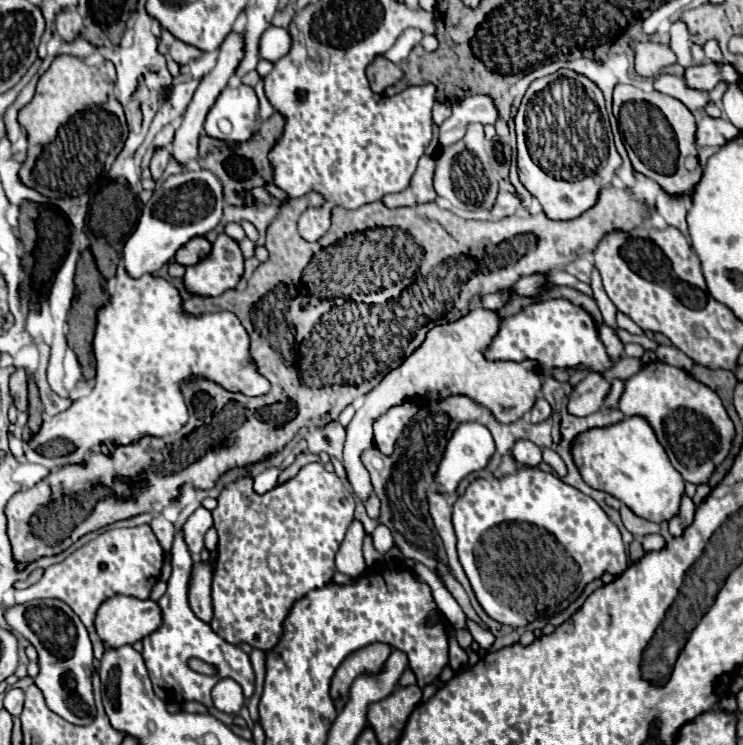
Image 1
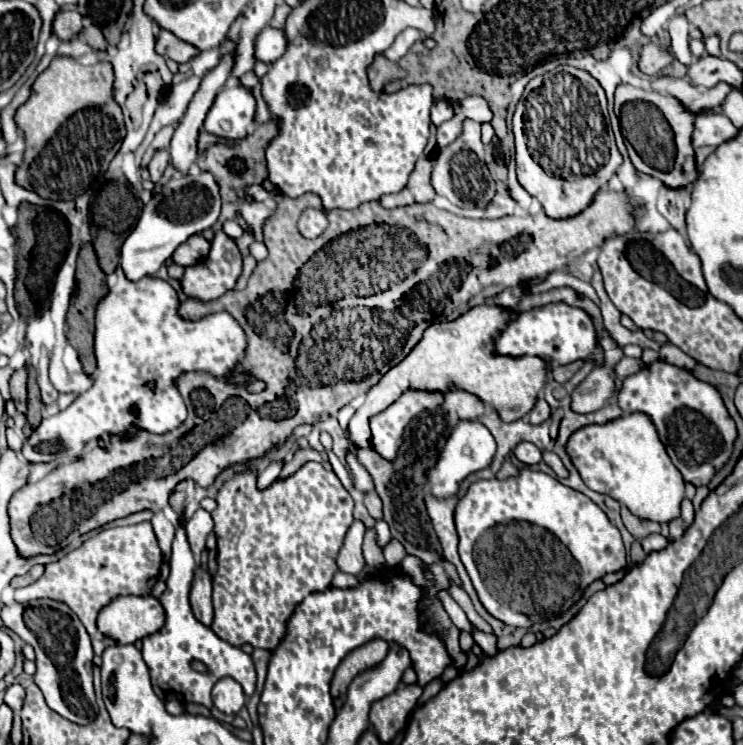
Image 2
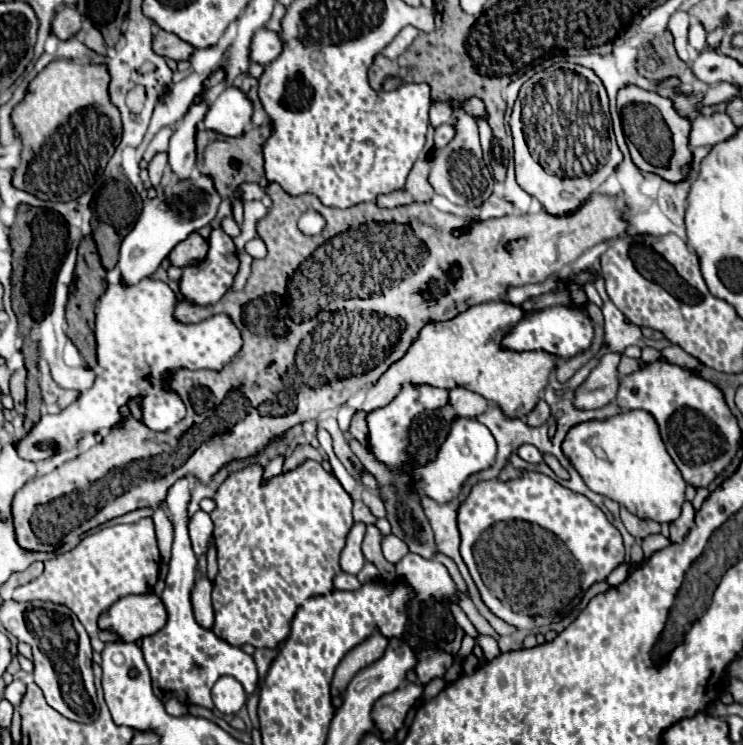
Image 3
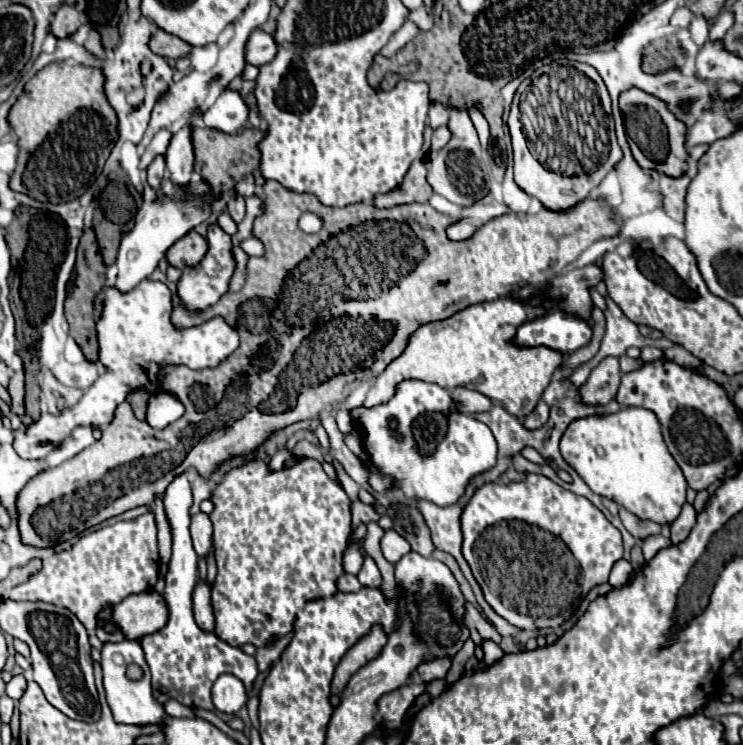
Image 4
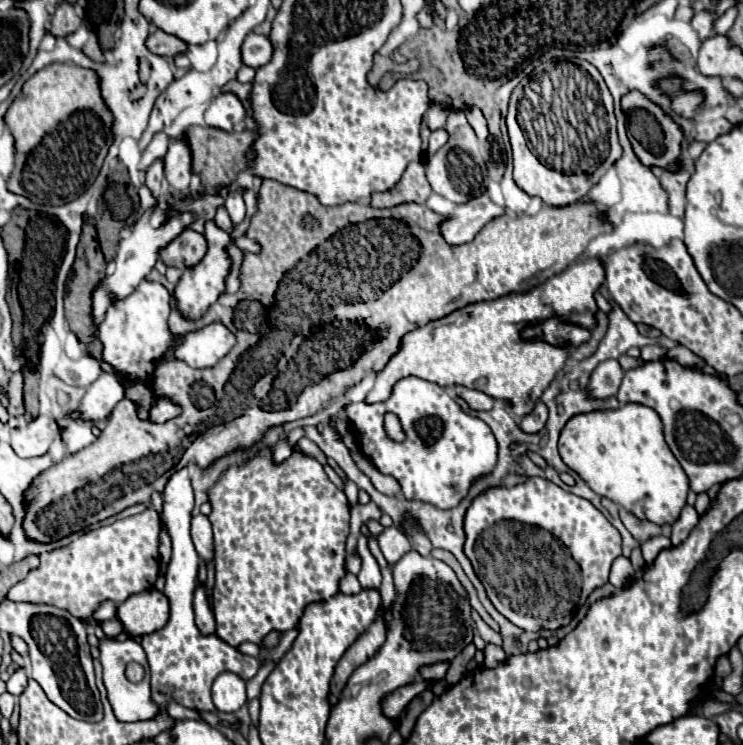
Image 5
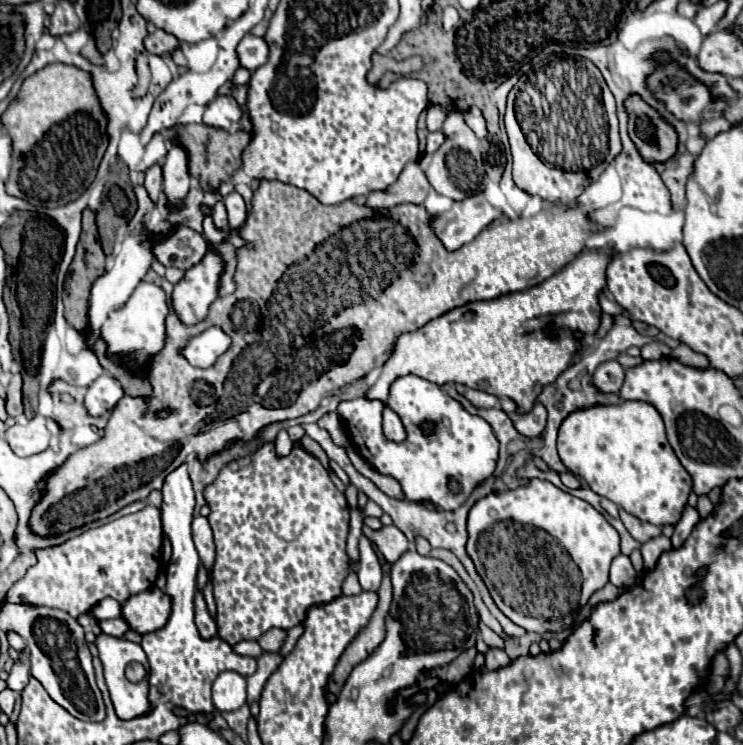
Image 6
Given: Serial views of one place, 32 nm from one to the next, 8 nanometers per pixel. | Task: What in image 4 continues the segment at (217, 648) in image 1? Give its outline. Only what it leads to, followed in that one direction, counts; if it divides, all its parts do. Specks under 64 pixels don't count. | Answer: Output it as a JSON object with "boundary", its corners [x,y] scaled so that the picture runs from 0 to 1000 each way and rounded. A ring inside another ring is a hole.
{"boundary":[[[242,636],[234,642],[234,647],[226,652],[221,663],[221,682],[223,693],[231,709],[231,752],[226,757],[226,766],[222,773],[222,789],[218,796],[223,811],[226,811],[226,838],[188,859],[191,872],[197,875],[197,889],[205,902],[205,926],[207,937],[215,945],[223,945],[229,937],[237,937],[240,942],[250,948],[277,950],[288,953],[283,926],[285,918],[296,905],[312,905],[328,915],[334,926],[339,926],[342,913],[347,907],[347,894],[342,881],[328,878],[323,870],[315,870],[310,864],[301,864],[288,848],[275,848],[266,843],[261,824],[258,824],[258,792],[264,787],[264,770],[266,770],[266,746],[258,736],[256,725],[256,685],[258,679],[258,660],[256,647],[250,636]]]}

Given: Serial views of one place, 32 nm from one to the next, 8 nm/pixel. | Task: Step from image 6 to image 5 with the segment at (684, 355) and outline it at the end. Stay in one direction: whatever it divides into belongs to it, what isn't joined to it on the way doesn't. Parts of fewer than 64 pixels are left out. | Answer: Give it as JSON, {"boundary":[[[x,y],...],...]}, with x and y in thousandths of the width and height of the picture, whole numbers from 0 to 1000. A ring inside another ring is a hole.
{"boundary":[[[910,464],[910,467],[904,467],[904,470],[899,470],[899,475],[896,475],[902,483],[910,483],[913,489],[918,489],[918,491],[926,491],[926,494],[945,494],[948,491],[948,483],[945,481],[939,481],[937,475],[931,475],[926,467],[921,467],[921,464]]]}

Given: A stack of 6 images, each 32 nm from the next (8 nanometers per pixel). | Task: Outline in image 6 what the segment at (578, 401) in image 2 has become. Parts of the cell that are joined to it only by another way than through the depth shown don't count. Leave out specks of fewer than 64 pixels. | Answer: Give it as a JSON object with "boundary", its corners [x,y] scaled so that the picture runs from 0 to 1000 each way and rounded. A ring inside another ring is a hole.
{"boundary":[[[818,483],[818,489],[808,489],[802,494],[797,515],[808,521],[808,526],[832,526],[840,513],[840,494],[829,483]]]}

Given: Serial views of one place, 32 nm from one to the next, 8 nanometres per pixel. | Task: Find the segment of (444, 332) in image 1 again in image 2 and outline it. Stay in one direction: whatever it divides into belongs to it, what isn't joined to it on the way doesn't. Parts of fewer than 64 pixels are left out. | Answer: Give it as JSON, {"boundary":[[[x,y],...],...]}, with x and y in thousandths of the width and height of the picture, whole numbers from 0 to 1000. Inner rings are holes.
{"boundary":[[[649,408],[630,416],[624,424],[608,432],[584,432],[571,446],[563,464],[536,491],[525,494],[503,521],[495,523],[493,540],[479,550],[479,556],[468,569],[466,626],[476,644],[479,658],[485,658],[487,663],[503,658],[495,631],[482,617],[482,601],[495,601],[501,596],[498,561],[506,558],[506,553],[517,553],[522,542],[530,542],[549,523],[576,523],[576,526],[595,523],[595,529],[600,529],[603,523],[624,523],[646,534],[651,542],[662,545],[670,553],[673,564],[678,566],[700,564],[705,556],[716,550],[735,513],[735,497],[738,497],[735,486],[721,478],[684,481],[662,475],[665,456],[670,454],[673,443],[681,438],[686,427],[692,427],[692,421],[686,421],[681,413]]]}

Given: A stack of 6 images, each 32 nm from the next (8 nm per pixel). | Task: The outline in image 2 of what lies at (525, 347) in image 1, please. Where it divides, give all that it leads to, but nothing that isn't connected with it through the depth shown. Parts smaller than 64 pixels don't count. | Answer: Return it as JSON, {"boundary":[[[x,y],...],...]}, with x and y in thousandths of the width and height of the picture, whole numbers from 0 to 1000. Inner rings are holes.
{"boundary":[[[740,405],[716,416],[697,421],[692,430],[681,435],[673,451],[665,459],[668,478],[727,478],[732,486],[762,491],[775,483],[791,486],[797,483],[802,491],[813,489],[813,470],[802,454],[802,443],[797,427],[783,416],[764,411],[762,405]]]}

